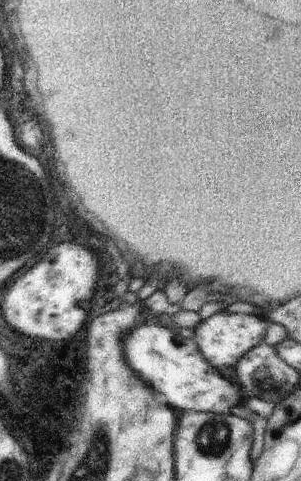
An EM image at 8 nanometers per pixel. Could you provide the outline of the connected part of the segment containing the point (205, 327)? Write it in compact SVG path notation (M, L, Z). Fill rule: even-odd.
M219 312L196 325L193 341L203 355L203 358L217 372L220 372L228 367L234 367L245 353L257 348L260 344L264 344L267 328L265 320L259 319L257 316Z

